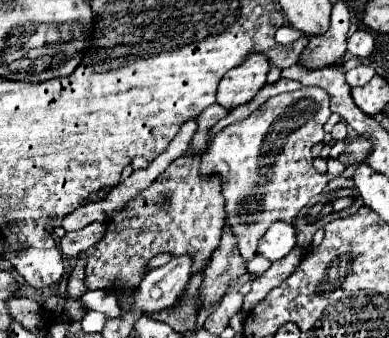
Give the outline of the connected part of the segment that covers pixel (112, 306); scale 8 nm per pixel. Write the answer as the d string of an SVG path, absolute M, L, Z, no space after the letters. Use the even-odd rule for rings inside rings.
M87 290L79 300L81 300L81 304L85 308L103 312L107 318L121 316L121 308L117 304L117 298L111 292L105 292L105 290Z

